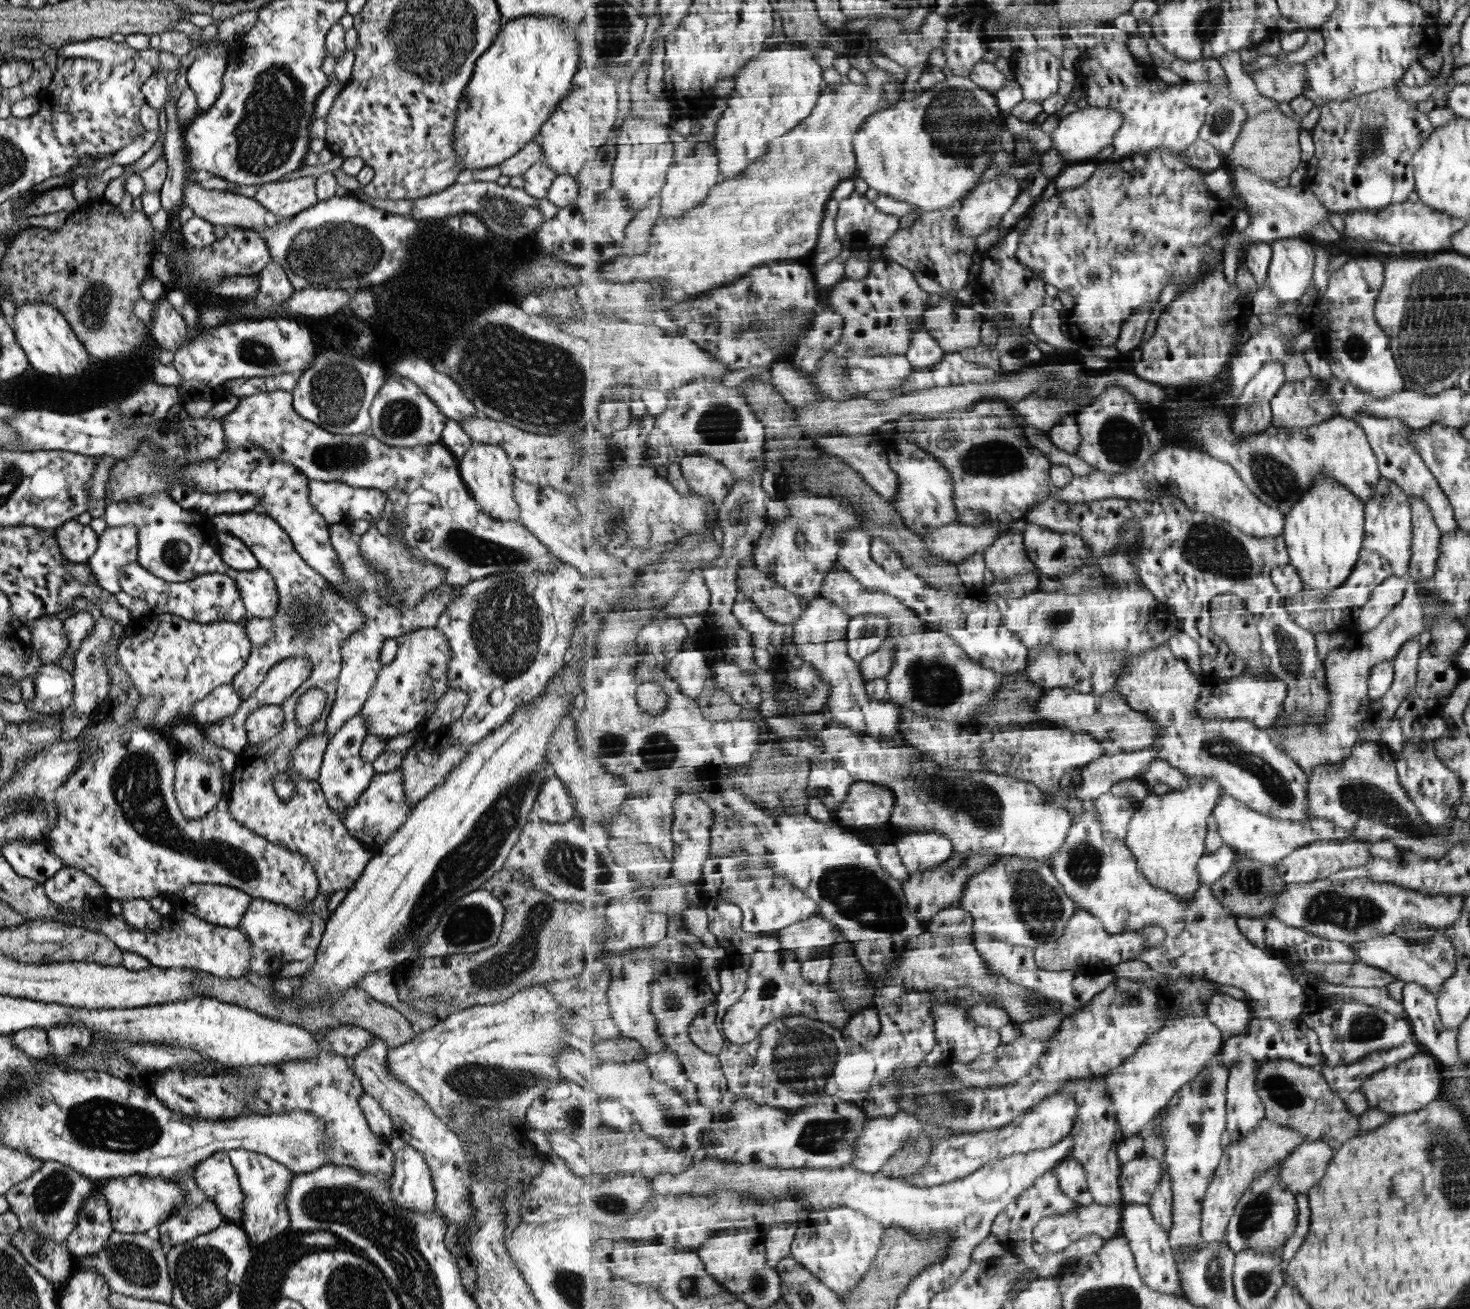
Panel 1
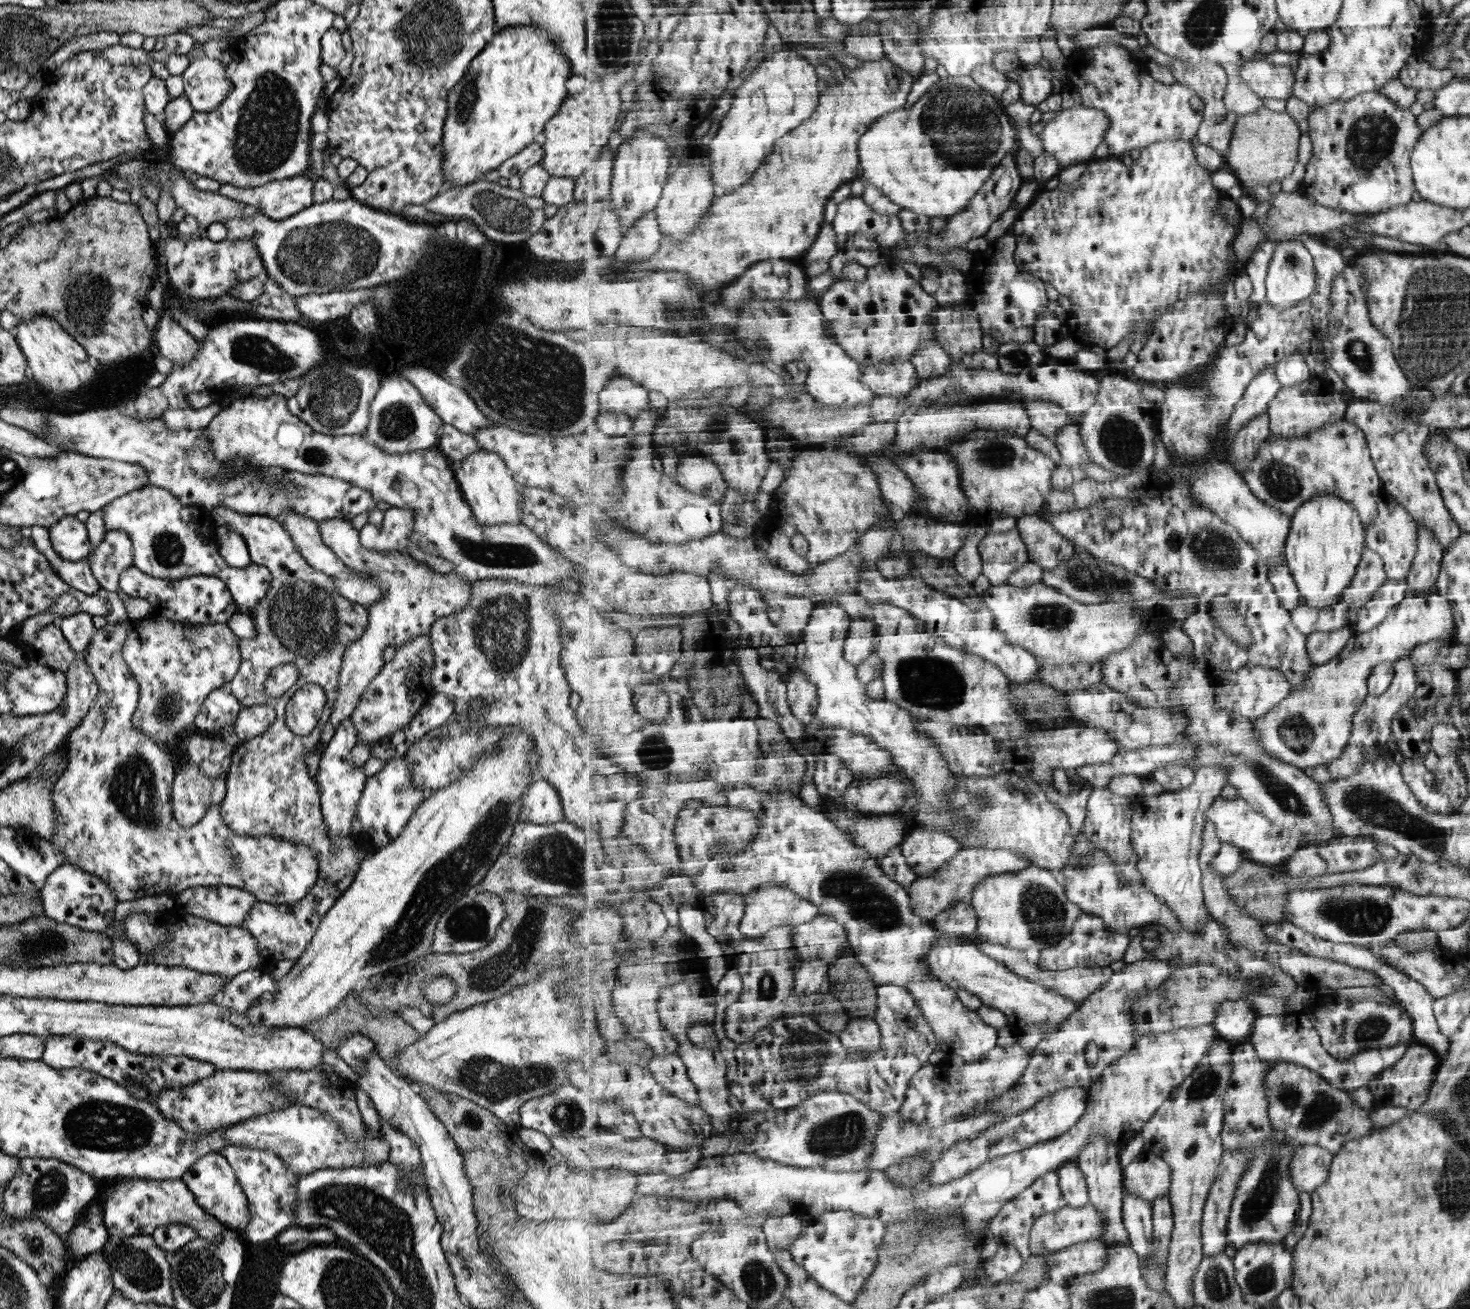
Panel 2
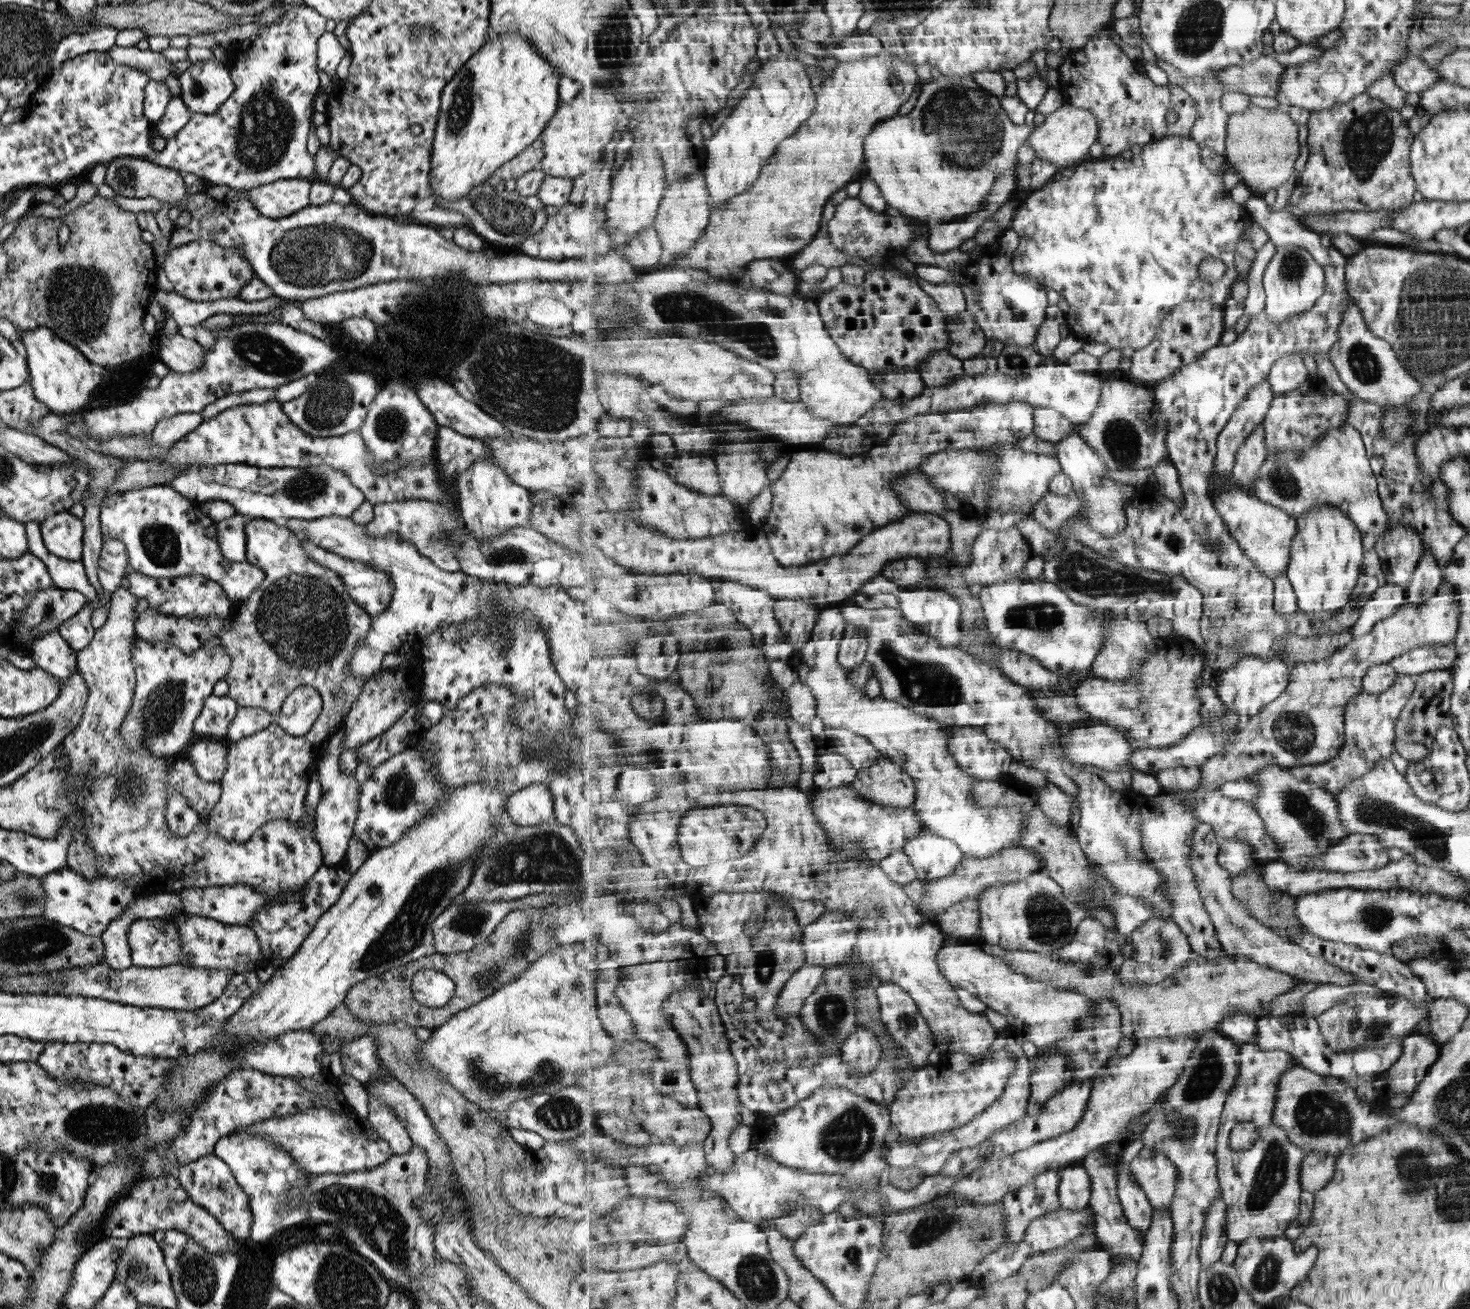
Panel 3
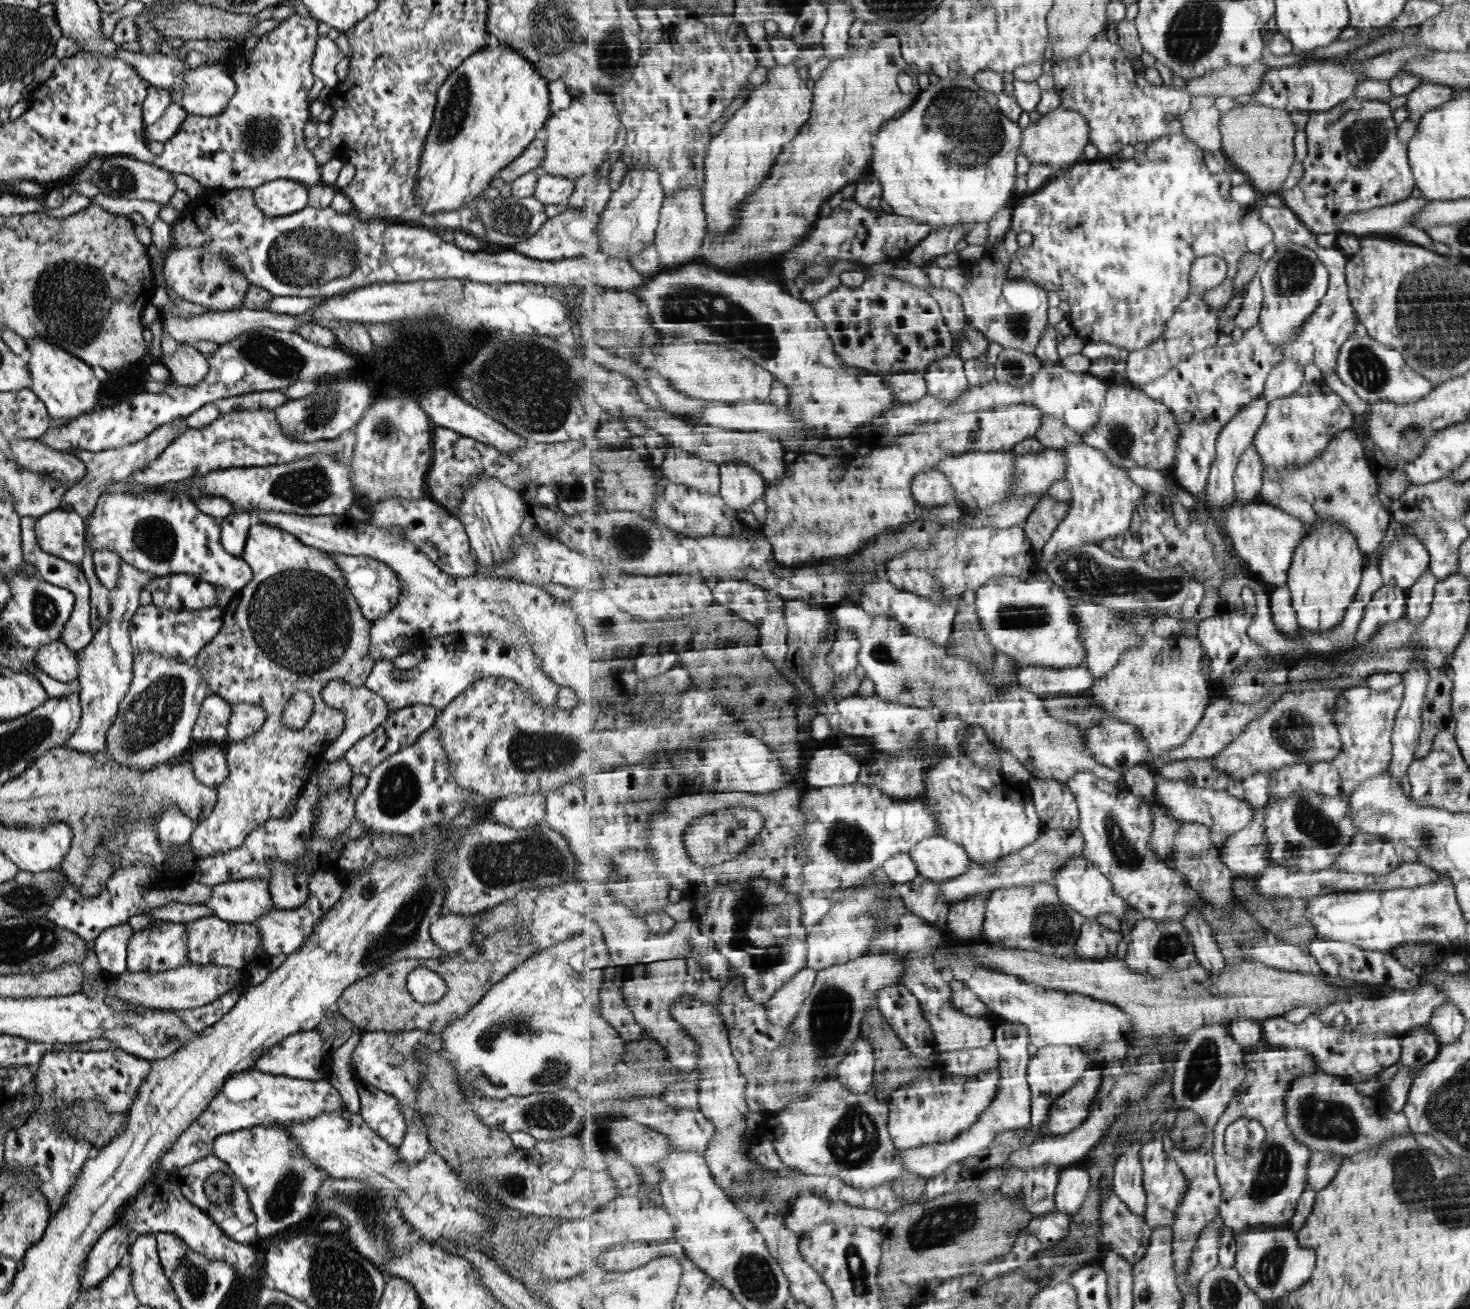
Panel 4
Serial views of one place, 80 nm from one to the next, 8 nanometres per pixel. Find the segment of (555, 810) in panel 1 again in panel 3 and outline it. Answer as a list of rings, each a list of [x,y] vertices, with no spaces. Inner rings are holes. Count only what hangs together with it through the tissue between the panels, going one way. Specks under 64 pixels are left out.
[[[530,784],[511,793],[505,801],[504,809],[510,823],[517,826],[533,826],[553,820],[552,798],[543,784]]]

